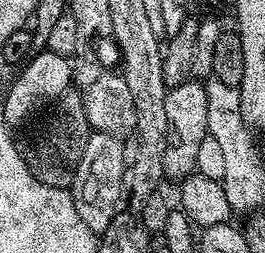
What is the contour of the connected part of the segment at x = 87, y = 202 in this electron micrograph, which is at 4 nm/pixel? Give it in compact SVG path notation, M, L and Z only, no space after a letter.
M90 133L85 152L78 165L78 176L70 189L71 199L77 208L77 216L96 236L101 236L109 224L124 209L125 183L127 181L127 155L124 141L111 134Z

